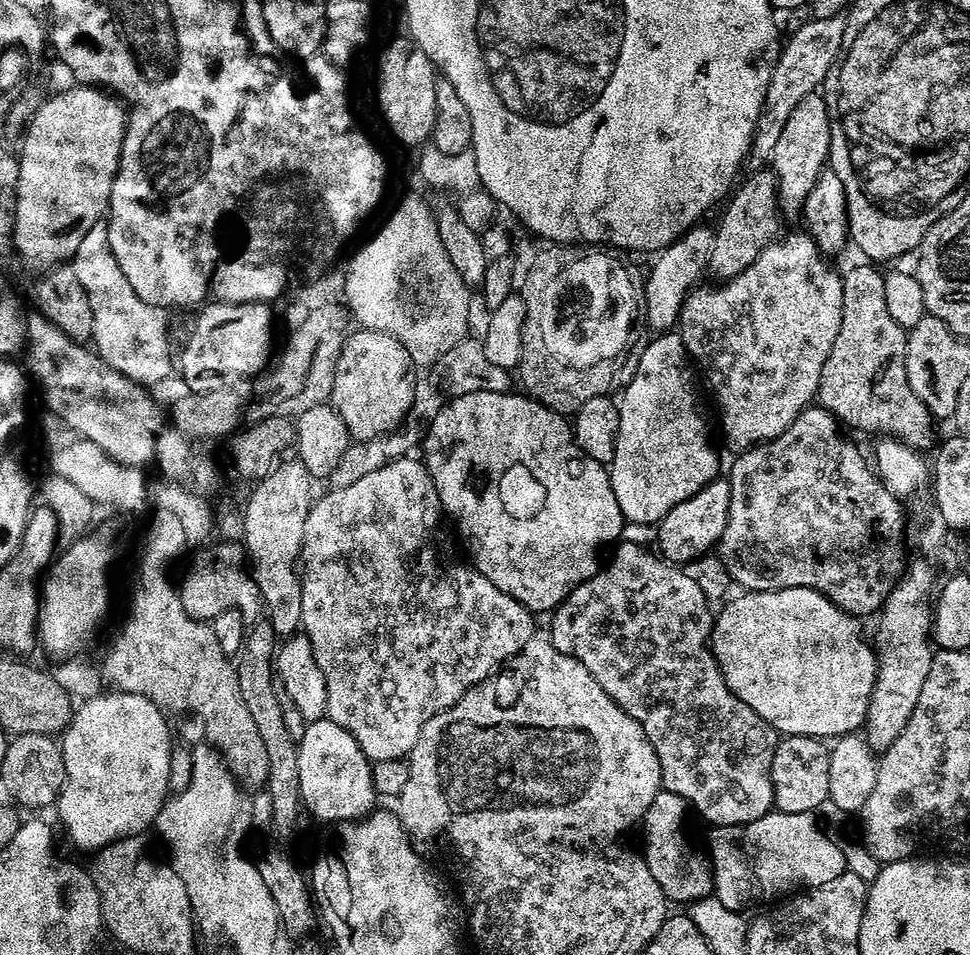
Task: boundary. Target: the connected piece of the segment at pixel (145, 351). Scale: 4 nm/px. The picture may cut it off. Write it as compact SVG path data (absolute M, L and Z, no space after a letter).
M105 219L96 222L86 232L70 263L90 303L93 349L114 370L132 381L145 386L159 385L174 368L173 361L172 364L170 362L167 334L169 313L162 307L151 306L135 294L110 250L109 228Z

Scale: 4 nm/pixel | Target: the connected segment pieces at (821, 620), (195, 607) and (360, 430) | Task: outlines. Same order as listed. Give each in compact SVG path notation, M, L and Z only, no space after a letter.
M809 588L745 591L740 595L744 596L729 599L721 612L719 609L712 625L712 652L732 693L784 736L839 738L863 729L875 689L878 657L860 629L861 621Z
M228 540L221 544L214 543L208 542L191 553L193 556L188 564L188 573L185 574L184 581L179 581L180 601L186 614L190 614L195 620L208 622L227 608L237 608L245 617L259 617L262 612L260 591L246 567L243 547L239 543L231 544Z
M369 328L354 332L345 339L340 347L340 355L336 358L336 365L332 371L330 403L344 423L349 437L353 441L358 441L386 436L407 421L404 419L416 400L416 376L412 373L414 365L410 354L406 354L406 346L402 346L398 338Z

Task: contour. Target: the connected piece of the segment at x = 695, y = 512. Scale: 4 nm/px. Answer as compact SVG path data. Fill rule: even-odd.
M717 478L696 496L679 504L674 510L670 510L670 514L665 516L658 525L658 531L660 531L659 555L663 556L669 564L677 566L691 565L701 556L709 555L719 545L728 526L731 494L731 483L727 479Z

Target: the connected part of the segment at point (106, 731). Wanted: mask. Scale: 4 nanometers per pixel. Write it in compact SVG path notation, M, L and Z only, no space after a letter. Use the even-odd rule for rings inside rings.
M120 689L103 690L98 695L94 695L94 697L83 699L75 707L75 710L73 711L73 715L71 717L71 720L68 723L68 725L66 726L66 728L64 728L61 738L60 738L60 745L61 745L61 749L62 749L64 766L65 766L65 780L63 781L63 785L61 786L61 788L58 792L58 795L57 795L56 809L58 808L58 814L66 828L66 832L76 847L78 847L82 850L90 850L89 852L97 852L101 848L104 848L106 845L113 844L114 841L121 840L124 837L143 835L146 832L146 829L148 829L151 825L152 825L152 827L155 825L155 822L160 817L161 806L164 805L164 802L167 799L169 792L170 792L170 789L168 787L168 784L169 784L168 766L170 764L171 750L174 745L173 739L170 740L170 730L171 730L171 734L172 734L172 728L171 728L171 726L169 728L164 716L165 716L165 713L163 712L163 709L157 707L156 704L150 702L150 700L148 698L146 698L144 695L138 695L134 692L123 692Z

